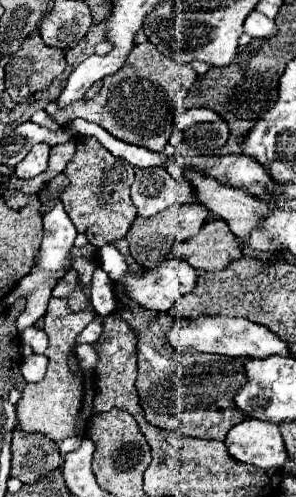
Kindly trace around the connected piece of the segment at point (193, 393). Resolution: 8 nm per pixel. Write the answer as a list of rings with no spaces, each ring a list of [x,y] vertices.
[[[119,284],[113,288],[113,294],[117,300],[115,312],[125,318],[125,322],[137,334],[139,376],[135,386],[147,422],[157,428],[181,432],[193,438],[225,440],[227,432],[245,420],[243,410],[239,410],[233,402],[239,388],[247,382],[243,360],[219,354],[203,354],[197,350],[179,352],[171,348],[167,334],[177,322],[175,316],[139,306]]]

